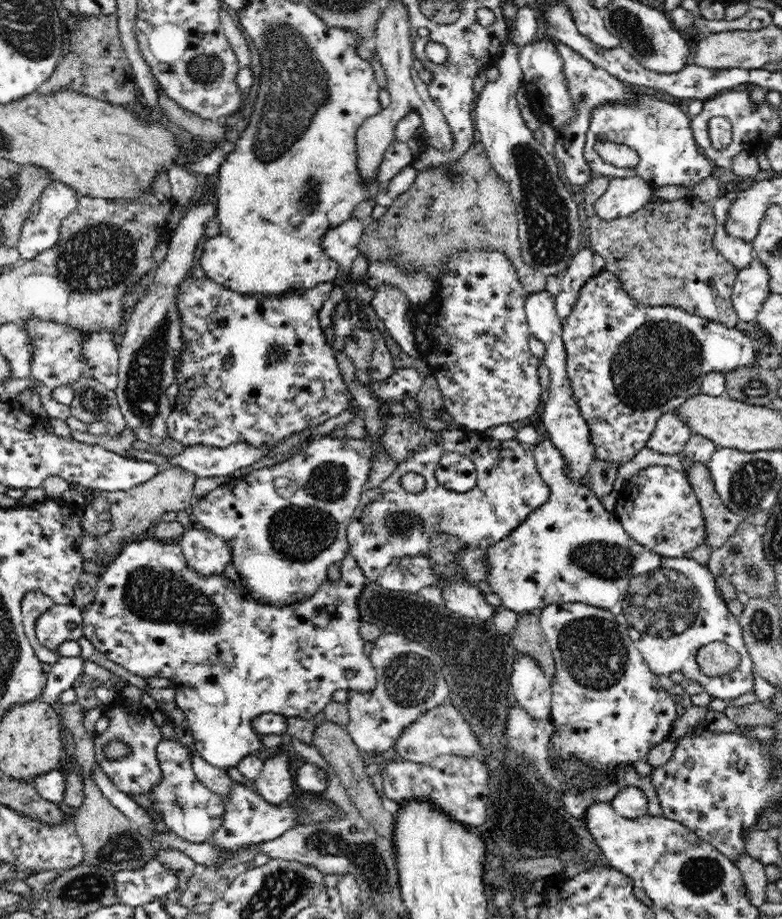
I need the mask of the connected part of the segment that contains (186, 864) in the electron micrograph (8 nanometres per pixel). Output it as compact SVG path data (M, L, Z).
M156 850L155 856L164 867L168 867L170 871L176 873L178 879L176 890L168 892L165 902L178 903L180 894L186 889L187 882L193 875L195 866L197 865L189 856L186 856L179 850Z

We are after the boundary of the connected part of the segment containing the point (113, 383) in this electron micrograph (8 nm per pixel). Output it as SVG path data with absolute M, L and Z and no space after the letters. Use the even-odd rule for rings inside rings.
M107 330L84 333L82 355L92 369L92 378L99 380L106 388L114 391L118 386L119 360L115 336Z

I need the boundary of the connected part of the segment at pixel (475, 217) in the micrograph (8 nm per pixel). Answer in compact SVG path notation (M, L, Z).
M473 142L454 164L419 172L413 185L386 207L386 213L381 219L370 219L365 223L359 252L366 256L369 264L384 257L393 257L397 264L404 265L406 269L425 268L429 277L436 281L440 280L440 270L448 256L462 250L497 250L517 268L520 282L527 293L540 292L546 288L547 276L526 265L519 254L518 217L510 189L494 171L481 142Z

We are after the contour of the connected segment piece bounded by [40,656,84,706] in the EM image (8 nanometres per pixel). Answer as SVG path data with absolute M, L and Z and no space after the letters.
M60 657L52 669L47 673L45 690L41 692L40 699L48 704L55 706L60 698L60 694L68 688L73 688L74 682L83 672L84 659L78 657Z

